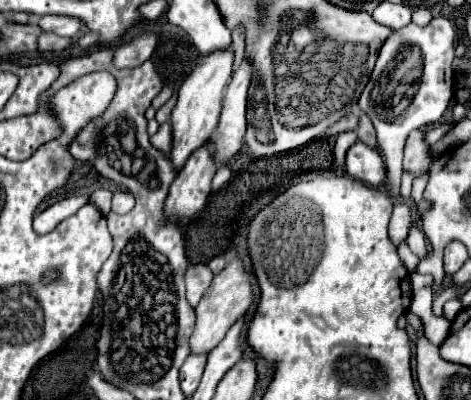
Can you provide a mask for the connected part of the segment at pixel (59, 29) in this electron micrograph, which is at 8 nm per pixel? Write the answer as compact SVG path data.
M42 16L40 28L44 32L54 32L58 36L70 36L74 38L82 26L82 20L70 18L70 16Z

